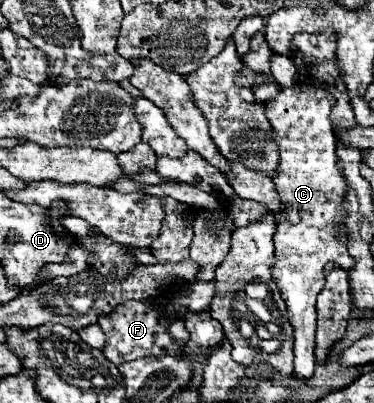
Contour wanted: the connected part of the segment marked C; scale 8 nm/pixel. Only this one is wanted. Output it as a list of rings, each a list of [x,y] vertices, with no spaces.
[[[303,84],[283,88],[275,100],[265,104],[265,112],[279,146],[279,166],[273,182],[279,200],[283,202],[283,214],[273,214],[277,222],[273,238],[277,262],[271,276],[275,278],[275,284],[279,286],[279,292],[287,304],[289,322],[295,332],[295,374],[301,380],[313,376],[317,320],[315,298],[325,286],[323,270],[329,262],[335,262],[345,270],[351,270],[353,266],[353,258],[347,250],[349,228],[345,224],[347,180],[339,166],[337,136],[329,120],[333,104],[335,96],[331,96],[329,90]]]

